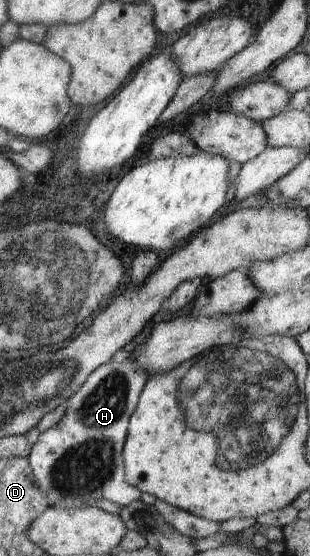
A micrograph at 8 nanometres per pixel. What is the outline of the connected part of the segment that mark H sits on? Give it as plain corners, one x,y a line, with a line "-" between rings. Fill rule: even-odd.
119,349
106,363
92,371
79,390
66,401
68,405
61,420
54,427
43,431
29,449
29,464
38,485
48,496
50,506
60,509
83,507
86,500
94,501
99,498
123,506
140,498
141,491
126,481
122,450
131,414
149,375
136,364
132,356
133,352

